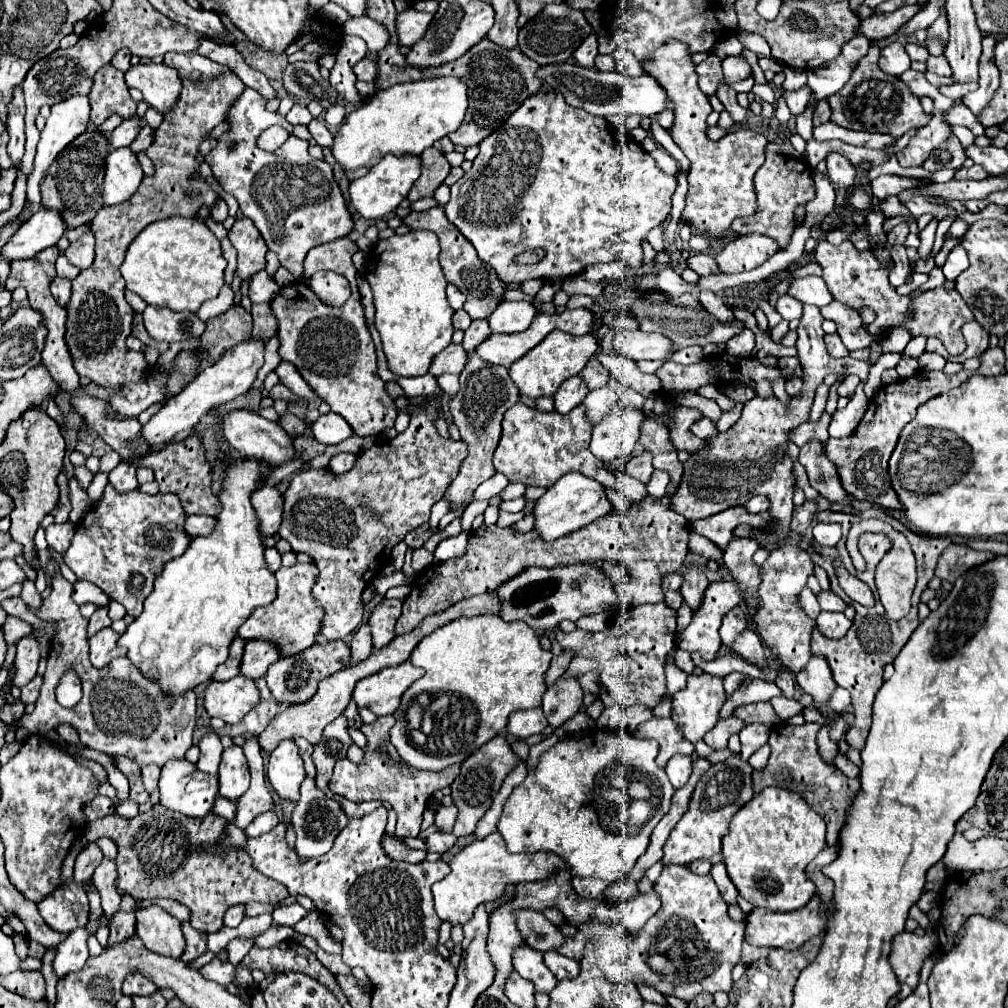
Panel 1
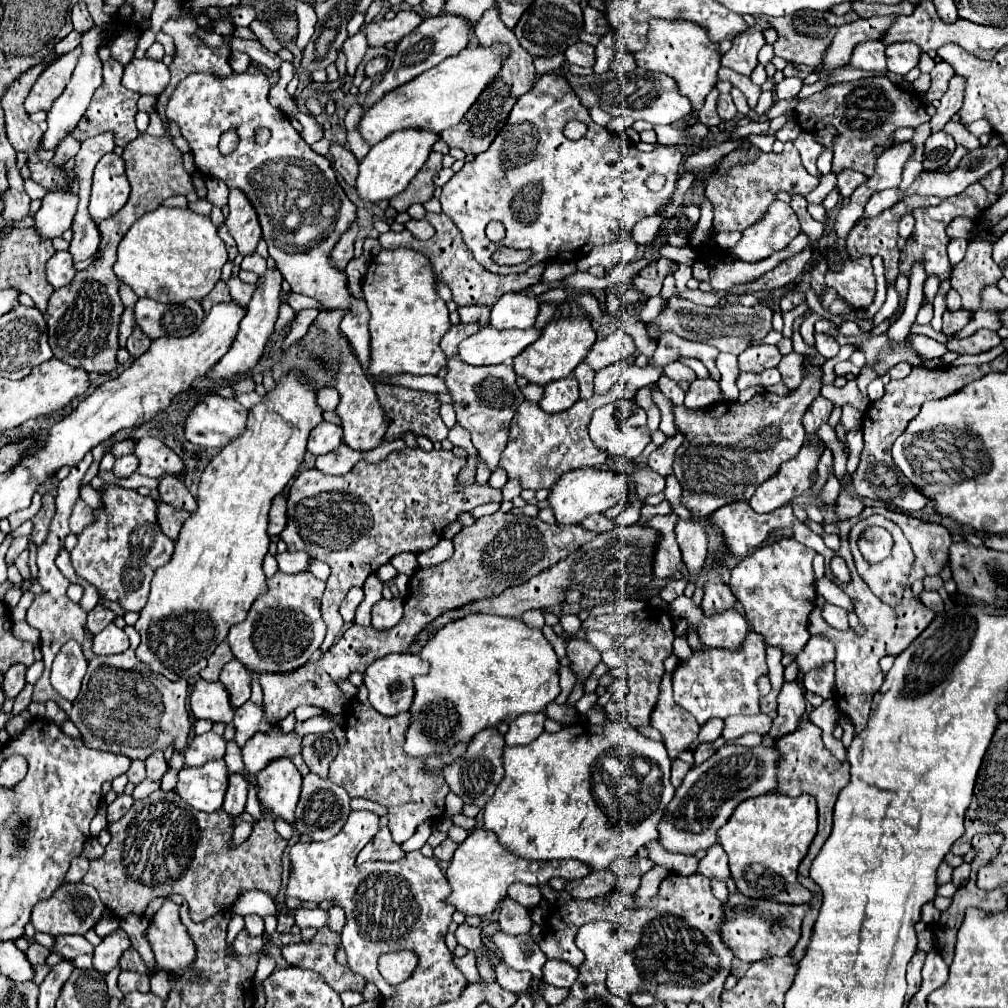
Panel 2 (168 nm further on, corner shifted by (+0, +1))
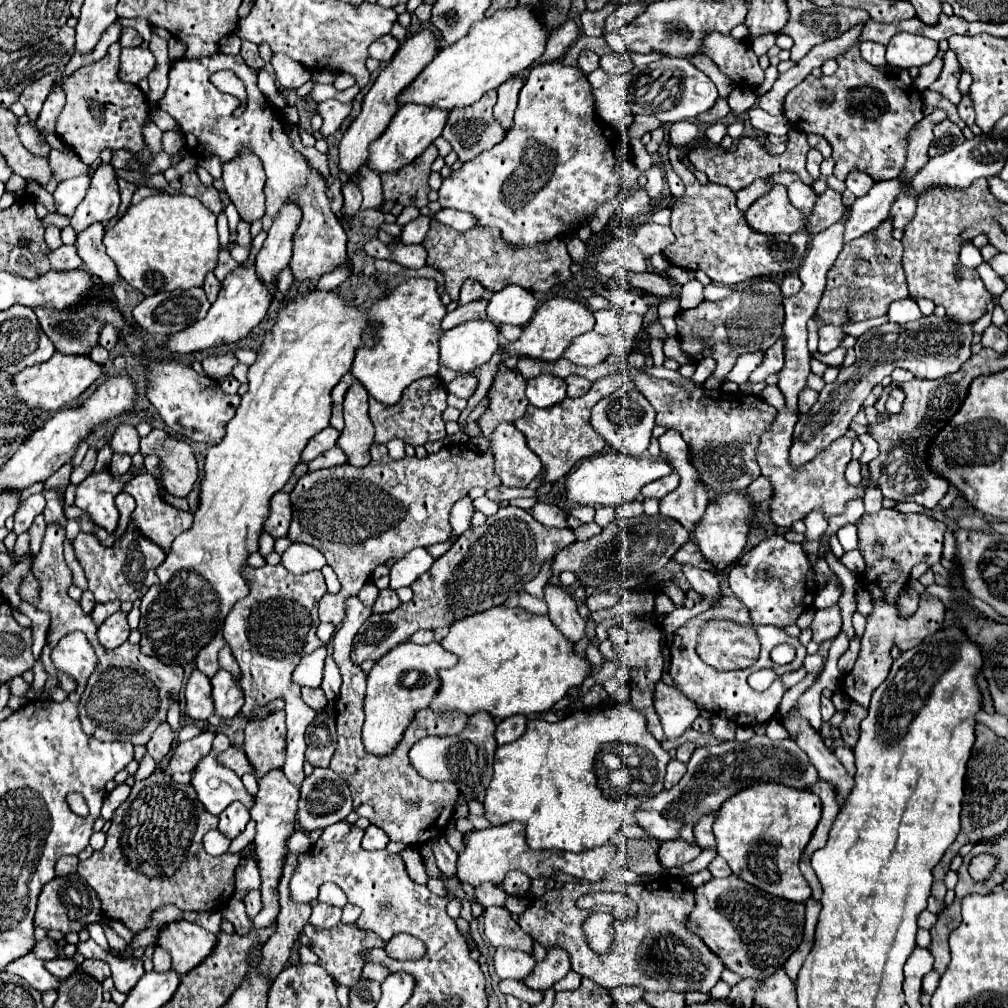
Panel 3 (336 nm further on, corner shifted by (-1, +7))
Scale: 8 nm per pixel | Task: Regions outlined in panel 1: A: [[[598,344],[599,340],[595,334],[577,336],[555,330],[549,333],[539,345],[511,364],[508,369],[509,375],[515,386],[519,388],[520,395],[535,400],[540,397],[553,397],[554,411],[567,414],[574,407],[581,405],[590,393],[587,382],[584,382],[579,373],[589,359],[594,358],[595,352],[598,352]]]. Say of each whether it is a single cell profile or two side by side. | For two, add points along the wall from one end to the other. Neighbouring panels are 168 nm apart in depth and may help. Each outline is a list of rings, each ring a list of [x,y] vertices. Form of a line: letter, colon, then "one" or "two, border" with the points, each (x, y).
A: two, border (578, 375), (570, 376), (557, 389), (553, 397)

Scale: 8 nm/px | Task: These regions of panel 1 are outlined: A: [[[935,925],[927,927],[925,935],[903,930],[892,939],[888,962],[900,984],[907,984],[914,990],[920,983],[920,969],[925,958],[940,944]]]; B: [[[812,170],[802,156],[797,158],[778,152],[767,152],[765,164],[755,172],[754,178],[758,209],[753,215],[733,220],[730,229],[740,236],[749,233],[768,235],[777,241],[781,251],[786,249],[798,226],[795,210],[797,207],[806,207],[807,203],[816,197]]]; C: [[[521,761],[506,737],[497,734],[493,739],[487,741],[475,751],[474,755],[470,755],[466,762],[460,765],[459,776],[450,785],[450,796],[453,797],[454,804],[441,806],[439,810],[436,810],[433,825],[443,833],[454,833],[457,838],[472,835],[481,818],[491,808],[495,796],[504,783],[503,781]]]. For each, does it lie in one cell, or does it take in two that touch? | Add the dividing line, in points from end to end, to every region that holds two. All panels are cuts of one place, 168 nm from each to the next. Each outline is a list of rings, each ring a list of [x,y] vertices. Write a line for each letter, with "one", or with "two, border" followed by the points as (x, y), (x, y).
A: one
B: one
C: two, border (454, 804), (457, 809), (457, 815), (452, 832)

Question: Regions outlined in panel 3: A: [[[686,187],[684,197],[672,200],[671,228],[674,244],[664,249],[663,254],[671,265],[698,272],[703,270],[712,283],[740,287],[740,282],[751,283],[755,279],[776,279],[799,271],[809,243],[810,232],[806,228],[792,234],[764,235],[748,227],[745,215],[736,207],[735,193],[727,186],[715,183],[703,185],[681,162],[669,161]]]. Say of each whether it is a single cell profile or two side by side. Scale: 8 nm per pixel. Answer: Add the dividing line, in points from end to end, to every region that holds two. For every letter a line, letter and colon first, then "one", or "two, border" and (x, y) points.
A: one

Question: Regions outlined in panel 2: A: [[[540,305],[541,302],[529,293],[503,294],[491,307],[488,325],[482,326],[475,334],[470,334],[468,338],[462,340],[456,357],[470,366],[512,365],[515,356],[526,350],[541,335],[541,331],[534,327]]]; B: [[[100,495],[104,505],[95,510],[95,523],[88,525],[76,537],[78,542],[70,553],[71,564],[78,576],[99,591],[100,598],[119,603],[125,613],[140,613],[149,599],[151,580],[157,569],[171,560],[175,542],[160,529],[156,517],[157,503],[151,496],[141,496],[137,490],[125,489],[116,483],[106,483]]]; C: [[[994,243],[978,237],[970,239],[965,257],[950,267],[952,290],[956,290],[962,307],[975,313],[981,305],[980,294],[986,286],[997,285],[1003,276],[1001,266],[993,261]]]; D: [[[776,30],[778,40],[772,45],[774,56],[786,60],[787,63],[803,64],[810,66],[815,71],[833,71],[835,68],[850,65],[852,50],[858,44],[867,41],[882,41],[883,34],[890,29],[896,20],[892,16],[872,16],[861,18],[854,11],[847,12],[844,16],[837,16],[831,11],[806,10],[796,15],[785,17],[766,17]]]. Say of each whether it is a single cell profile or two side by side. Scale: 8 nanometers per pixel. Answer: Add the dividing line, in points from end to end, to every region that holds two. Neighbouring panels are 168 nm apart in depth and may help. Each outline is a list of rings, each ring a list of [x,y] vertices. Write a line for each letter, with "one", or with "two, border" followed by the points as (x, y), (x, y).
A: two, border (488, 325), (495, 329), (526, 329), (534, 327)
B: one
C: one
D: two, border (860, 17), (854, 21), (844, 23), (836, 31), (826, 47), (826, 52), (814, 69)

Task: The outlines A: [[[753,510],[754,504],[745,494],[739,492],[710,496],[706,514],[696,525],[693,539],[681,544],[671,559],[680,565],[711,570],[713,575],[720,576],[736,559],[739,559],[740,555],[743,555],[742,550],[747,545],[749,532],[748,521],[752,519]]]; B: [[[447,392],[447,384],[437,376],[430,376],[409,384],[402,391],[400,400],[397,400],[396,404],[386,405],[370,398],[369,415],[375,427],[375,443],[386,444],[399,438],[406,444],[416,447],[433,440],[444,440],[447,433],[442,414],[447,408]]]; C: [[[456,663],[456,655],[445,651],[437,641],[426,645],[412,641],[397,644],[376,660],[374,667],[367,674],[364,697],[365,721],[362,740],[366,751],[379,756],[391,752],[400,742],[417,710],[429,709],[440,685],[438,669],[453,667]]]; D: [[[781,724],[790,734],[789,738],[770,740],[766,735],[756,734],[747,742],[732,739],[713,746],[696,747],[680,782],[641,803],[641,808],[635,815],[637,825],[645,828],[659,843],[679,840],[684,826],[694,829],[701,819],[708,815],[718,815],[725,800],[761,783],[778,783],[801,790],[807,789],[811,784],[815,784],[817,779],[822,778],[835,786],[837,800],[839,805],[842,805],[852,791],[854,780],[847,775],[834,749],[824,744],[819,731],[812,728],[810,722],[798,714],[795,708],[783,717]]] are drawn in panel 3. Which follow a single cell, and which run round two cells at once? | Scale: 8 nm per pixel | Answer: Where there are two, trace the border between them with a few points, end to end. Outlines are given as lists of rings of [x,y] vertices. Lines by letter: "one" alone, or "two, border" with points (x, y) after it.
A: two, border (693, 539), (701, 554), (711, 569)
B: one
C: one
D: two, border (789, 738), (805, 753), (819, 777)

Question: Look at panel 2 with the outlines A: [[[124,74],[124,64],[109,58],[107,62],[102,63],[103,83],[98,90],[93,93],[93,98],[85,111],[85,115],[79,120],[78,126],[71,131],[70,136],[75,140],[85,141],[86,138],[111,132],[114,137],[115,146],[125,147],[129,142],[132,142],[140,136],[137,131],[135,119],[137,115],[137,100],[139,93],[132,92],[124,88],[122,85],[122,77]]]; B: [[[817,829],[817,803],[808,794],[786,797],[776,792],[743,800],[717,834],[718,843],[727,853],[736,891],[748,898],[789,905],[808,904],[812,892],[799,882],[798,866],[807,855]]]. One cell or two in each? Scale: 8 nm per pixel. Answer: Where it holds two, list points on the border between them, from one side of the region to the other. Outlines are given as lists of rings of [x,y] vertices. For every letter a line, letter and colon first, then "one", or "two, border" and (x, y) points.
A: one
B: one

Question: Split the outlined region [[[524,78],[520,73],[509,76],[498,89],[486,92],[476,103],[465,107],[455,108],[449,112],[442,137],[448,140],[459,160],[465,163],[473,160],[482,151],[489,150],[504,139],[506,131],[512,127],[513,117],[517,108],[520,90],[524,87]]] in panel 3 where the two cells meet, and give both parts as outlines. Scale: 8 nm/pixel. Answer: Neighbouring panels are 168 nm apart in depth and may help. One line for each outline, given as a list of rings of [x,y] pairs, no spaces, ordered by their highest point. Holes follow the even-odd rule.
[[[520,73],[509,76],[506,82],[497,89],[497,101],[494,105],[494,116],[507,131],[513,124],[520,90],[524,87],[524,78]]]
[[[497,89],[486,92],[483,98],[468,107],[455,108],[455,110],[449,112],[441,135],[448,140],[453,151],[457,153],[459,160],[463,163],[467,160],[473,160],[482,151],[489,150],[504,139],[507,130],[502,127],[500,121],[494,116],[496,101]]]

